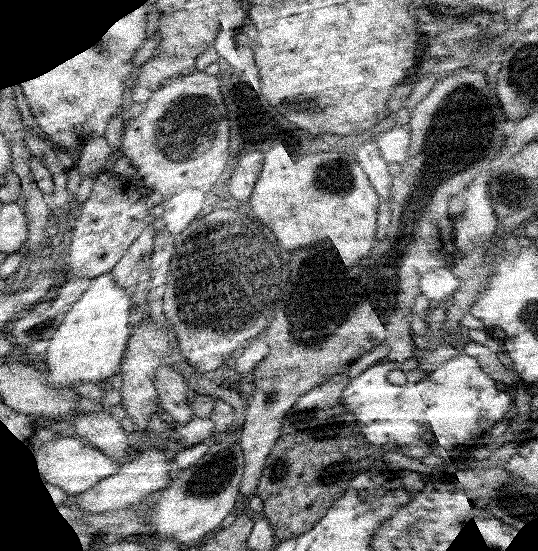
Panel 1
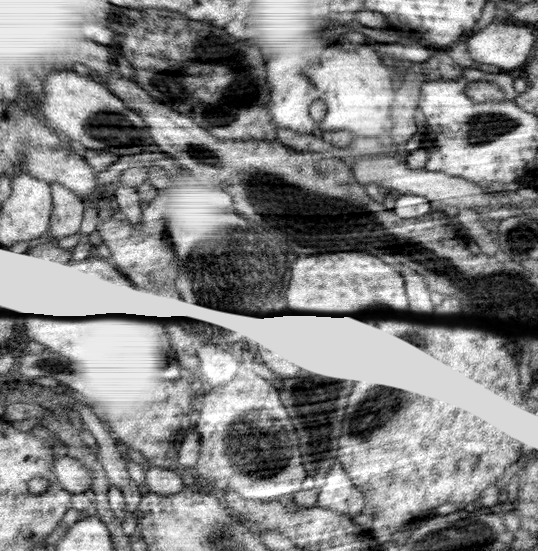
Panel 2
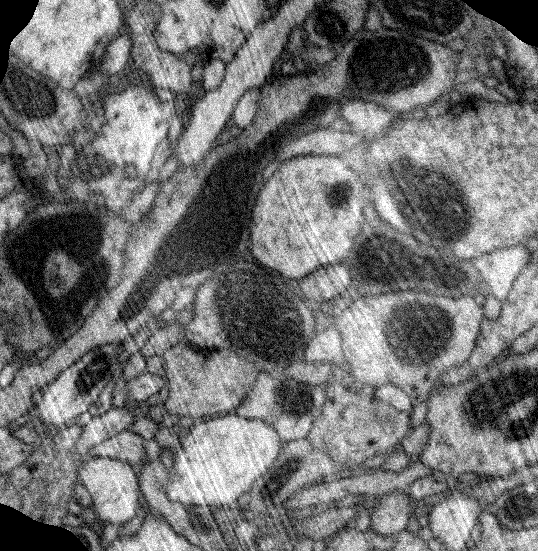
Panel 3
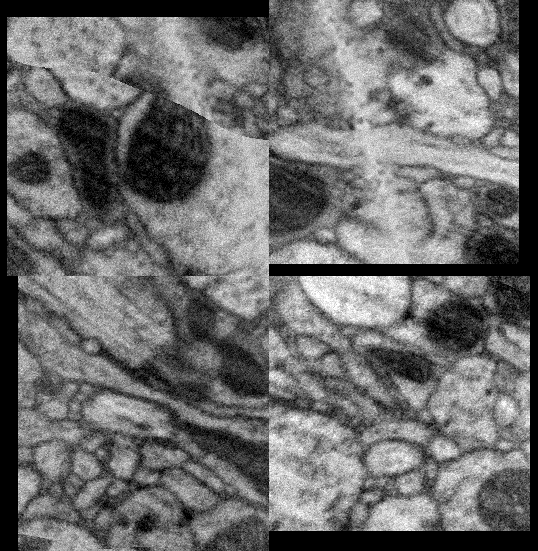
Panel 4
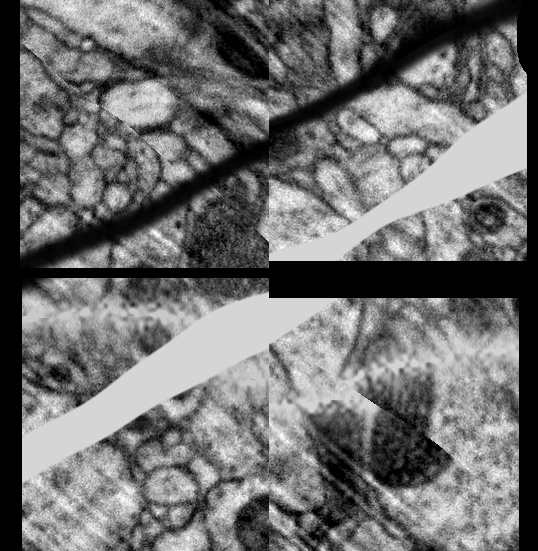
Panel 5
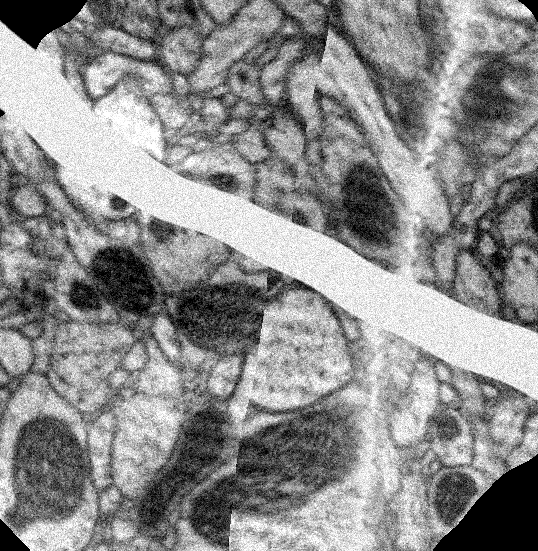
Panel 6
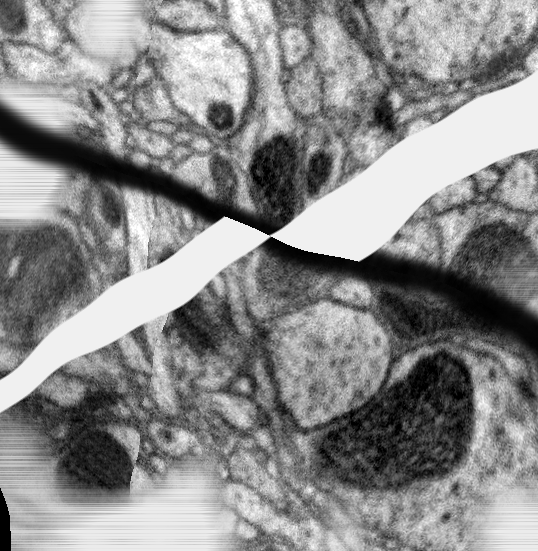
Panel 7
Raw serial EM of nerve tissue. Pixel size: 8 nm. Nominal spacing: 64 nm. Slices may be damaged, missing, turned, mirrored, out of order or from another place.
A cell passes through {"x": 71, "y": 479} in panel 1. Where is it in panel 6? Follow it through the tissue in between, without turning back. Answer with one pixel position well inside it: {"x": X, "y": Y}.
{"x": 106, "y": 70}

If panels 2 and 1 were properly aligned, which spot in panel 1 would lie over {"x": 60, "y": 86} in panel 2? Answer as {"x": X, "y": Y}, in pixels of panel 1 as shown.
{"x": 199, "y": 523}

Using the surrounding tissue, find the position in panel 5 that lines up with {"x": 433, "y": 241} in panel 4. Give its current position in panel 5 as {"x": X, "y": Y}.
{"x": 427, "y": 248}

